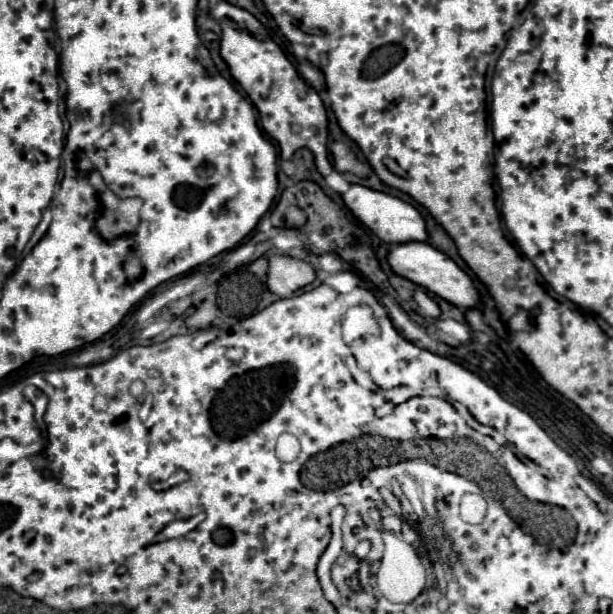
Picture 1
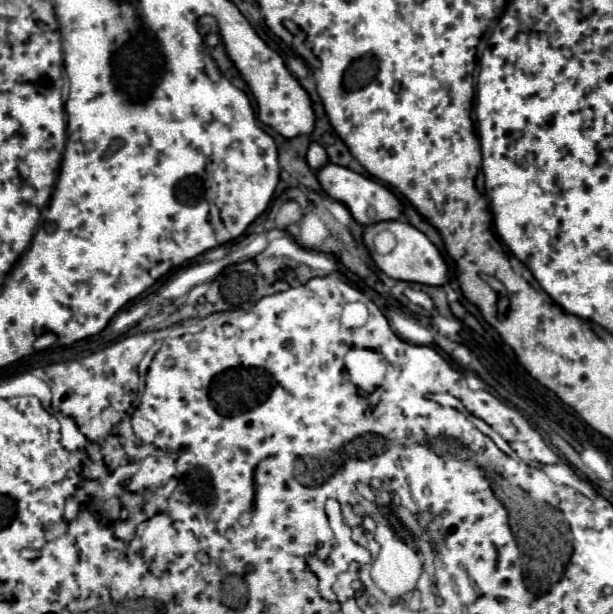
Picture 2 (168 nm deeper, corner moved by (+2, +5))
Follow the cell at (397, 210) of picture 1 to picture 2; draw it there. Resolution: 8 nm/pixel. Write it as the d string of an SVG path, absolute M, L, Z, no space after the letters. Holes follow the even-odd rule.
M332 162L322 166L322 170L318 170L316 176L318 176L318 182L324 188L324 192L328 196L332 196L334 200L344 202L346 208L350 210L352 218L356 222L360 222L362 226L376 224L376 222L382 222L382 220L398 220L400 218L400 212L402 212L400 200L390 190L386 190L380 182L366 178L366 176L362 176L362 174L350 170L350 168L332 164Z

